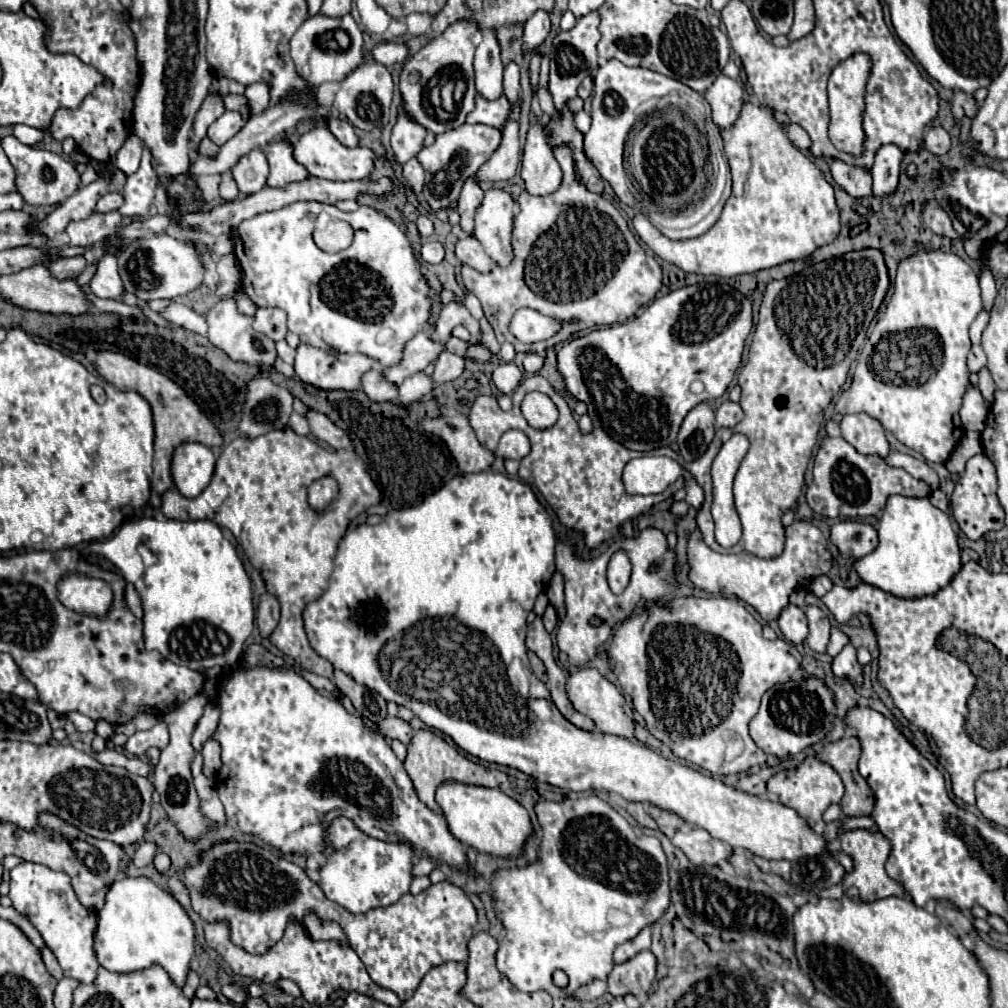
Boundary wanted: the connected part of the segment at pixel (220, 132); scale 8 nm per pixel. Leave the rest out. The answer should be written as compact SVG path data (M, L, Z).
M225 111L215 123L209 125L207 137L209 137L215 145L221 147L221 145L227 143L231 137L235 137L235 135L241 131L243 125L245 125L245 121L241 119L239 113L235 113L235 111Z

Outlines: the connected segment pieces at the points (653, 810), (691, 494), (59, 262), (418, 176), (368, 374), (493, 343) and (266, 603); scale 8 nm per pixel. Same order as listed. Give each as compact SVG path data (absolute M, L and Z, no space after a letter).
M647 805L647 811L649 811L649 815L657 821L657 825L659 825L661 829L665 829L665 827L679 829L679 827L683 825L683 819L681 819L681 817L677 817L675 813L669 813L669 811L657 809L657 807L653 807L653 805Z
M685 475L685 489L687 489L687 497L685 497L685 501L691 505L691 507L695 507L697 511L701 509L701 503L703 503L703 489L691 479L691 475Z
M81 255L71 259L59 257L49 263L49 271L55 279L75 279L83 271L83 267L85 267L85 259Z
M411 159L403 165L403 179L407 181L407 185L411 187L411 191L415 195L421 193L421 187L423 187L423 167L419 165L417 159Z
M369 369L361 377L361 387L367 393L369 399L375 401L393 401L397 399L397 387L393 383L387 383L379 369Z
M485 317L481 319L481 329L483 329L483 343L485 343L485 347L491 349L493 353L499 353L501 345L497 343L497 339L495 339L495 335L493 335L493 329L491 329L491 325L487 323Z
M263 593L257 607L257 625L261 637L269 637L279 623L279 601L271 593Z

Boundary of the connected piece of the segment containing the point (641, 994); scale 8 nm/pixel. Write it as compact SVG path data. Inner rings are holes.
M641 951L633 959L615 965L609 975L609 993L613 997L635 995L637 999L645 999L653 981L655 981L657 959L651 951Z

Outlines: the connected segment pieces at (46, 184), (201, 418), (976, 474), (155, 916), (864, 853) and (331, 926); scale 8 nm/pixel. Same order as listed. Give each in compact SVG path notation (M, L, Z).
M5 137L1 141L1 145L3 145L11 165L15 167L19 195L27 203L31 203L31 205L59 205L61 201L71 197L79 189L81 175L77 173L75 165L71 161L65 161L63 157L59 157L57 153L51 153L51 151L45 151L39 147L31 147L31 145L23 145L15 137Z
M99 351L97 355L97 371L113 383L121 391L135 391L139 393L153 411L153 423L155 423L155 457L153 457L153 477L151 477L151 487L155 493L165 493L167 489L173 487L173 479L169 473L171 465L171 455L173 449L183 443L183 441L197 441L207 447L221 447L223 445L223 435L221 431L213 425L213 421L201 411L201 407L167 375L161 375L157 369L141 365L125 355L111 353L111 351Z
M975 455L967 461L965 473L959 477L955 491L951 495L951 509L953 517L959 523L961 531L969 539L981 539L989 531L999 531L1005 527L1005 511L997 497L997 475L993 463L983 455Z
M123 877L111 885L111 891L107 893L107 903L103 911L97 913L95 953L97 953L99 965L113 973L137 973L141 969L161 965L169 973L171 981L177 987L183 987L191 969L189 963L195 957L195 925L189 919L189 915L183 911L183 907L177 903L177 899L171 893L157 887L151 879Z
M857 829L853 833L847 833L843 835L843 853L847 853L851 859L853 859L853 871L847 873L845 881L843 881L843 889L849 891L851 887L857 889L859 893L859 899L869 903L869 901L879 901L879 899L885 899L885 897L901 897L901 899L909 899L907 891L903 889L901 883L893 881L887 873L885 873L885 861L889 857L889 851L891 851L891 845L887 843L887 839L877 831L877 833L871 833L867 829Z
M315 913L305 915L303 925L305 925L305 929L309 931L309 935L311 935L315 941L321 941L321 939L337 939L337 941L341 941L341 943L345 941L345 933L343 933L343 929L339 927L339 923L335 923L335 921L323 921L323 919L319 919Z

